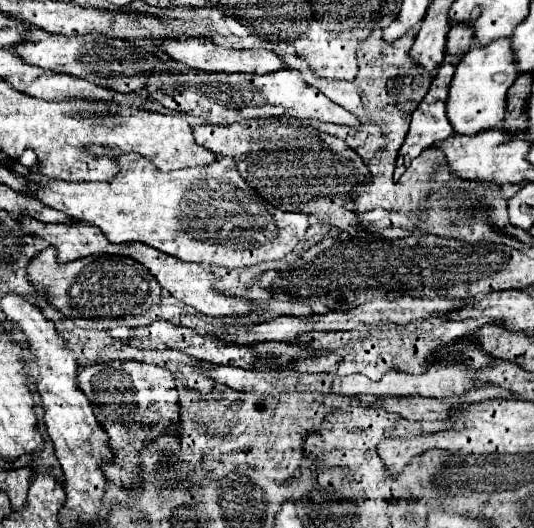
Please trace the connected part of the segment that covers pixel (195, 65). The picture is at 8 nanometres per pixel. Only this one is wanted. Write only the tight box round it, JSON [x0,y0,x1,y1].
[161,39,285,75]

